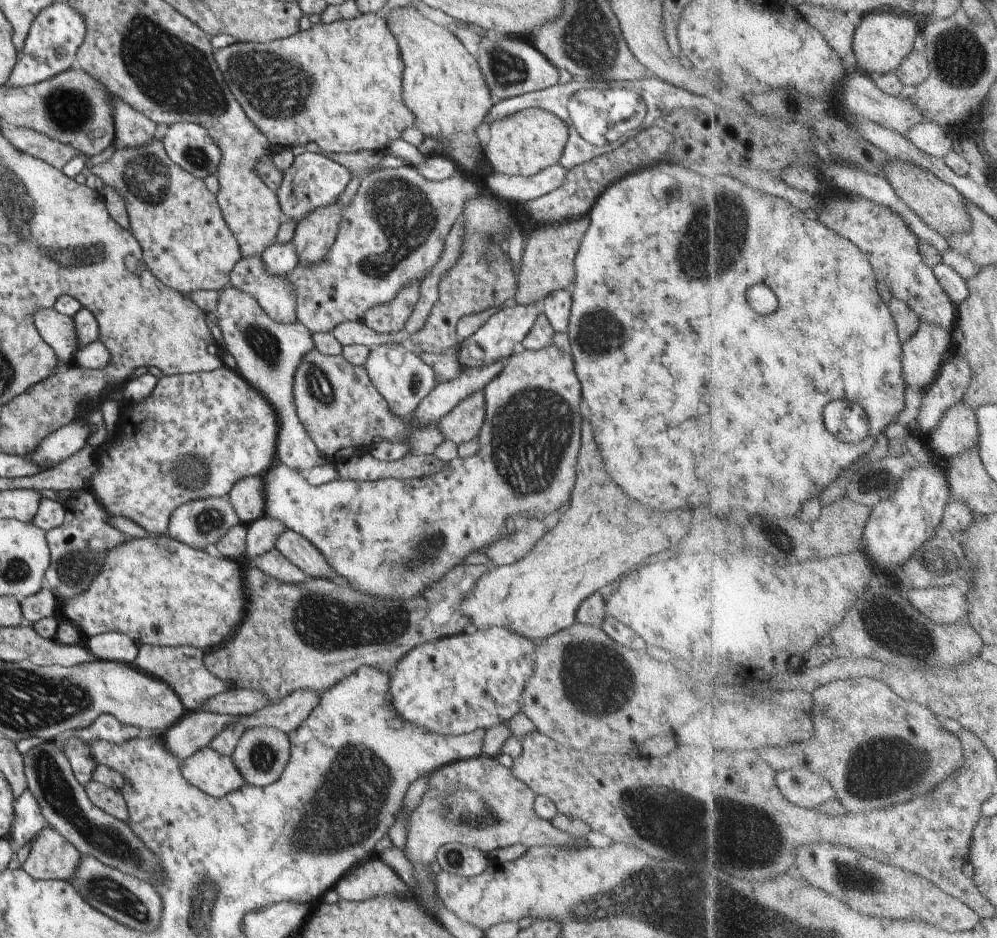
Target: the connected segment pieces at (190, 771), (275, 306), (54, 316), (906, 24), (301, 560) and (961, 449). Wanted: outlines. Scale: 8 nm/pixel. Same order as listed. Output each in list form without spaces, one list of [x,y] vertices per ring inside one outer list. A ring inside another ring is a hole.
[[[211,747],[202,748],[199,752],[192,754],[192,756],[181,762],[181,766],[182,774],[190,784],[194,784],[196,788],[200,788],[200,790],[204,790],[204,792],[208,792],[210,796],[216,796],[216,798],[238,791],[245,785],[231,758],[219,754]]]
[[[262,256],[243,257],[239,262],[236,262],[236,265],[232,268],[228,286],[253,297],[264,312],[275,322],[295,322],[295,303],[297,302],[295,287],[287,280],[286,276],[282,277],[281,275],[269,273],[263,263]]]
[[[45,307],[33,314],[33,324],[44,342],[55,351],[58,364],[52,370],[52,376],[69,368],[73,352],[77,350],[73,318],[58,313],[52,307]]]
[[[886,10],[866,14],[854,38],[854,63],[871,76],[876,73],[880,75],[898,73],[900,66],[903,66],[916,50],[918,34],[920,34],[920,24],[916,18],[908,16],[908,13]]]
[[[285,529],[277,537],[275,549],[308,578],[326,579],[334,574],[320,552],[295,531]]]
[[[967,400],[961,401],[953,407],[944,418],[943,424],[932,434],[928,441],[932,450],[940,455],[946,455],[948,460],[960,457],[960,454],[968,453],[981,445],[981,427],[976,409]]]

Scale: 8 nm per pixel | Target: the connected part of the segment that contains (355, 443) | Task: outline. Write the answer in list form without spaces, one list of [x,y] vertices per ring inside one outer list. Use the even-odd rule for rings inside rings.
[[[317,349],[311,351],[297,369],[293,394],[300,423],[304,426],[309,438],[312,438],[312,441],[316,444],[318,451],[329,463],[337,464],[346,457],[352,457],[357,452],[370,451],[374,446],[373,440],[376,436],[380,436],[386,441],[394,442],[400,438],[408,439],[411,442],[410,453],[413,455],[430,455],[444,441],[437,433],[438,424],[416,431],[411,428],[411,418],[406,421],[394,417],[383,395],[370,381],[365,366],[352,365],[343,358],[342,354],[329,356],[321,354]]]

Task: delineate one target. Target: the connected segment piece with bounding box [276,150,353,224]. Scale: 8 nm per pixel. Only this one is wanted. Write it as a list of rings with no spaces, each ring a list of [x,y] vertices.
[[[297,150],[291,168],[284,173],[280,189],[276,191],[282,218],[295,219],[297,224],[317,207],[334,203],[345,191],[353,176],[338,163],[313,150]]]

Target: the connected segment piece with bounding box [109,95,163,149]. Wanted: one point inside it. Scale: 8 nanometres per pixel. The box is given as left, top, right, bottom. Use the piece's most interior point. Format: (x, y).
(132, 129)

